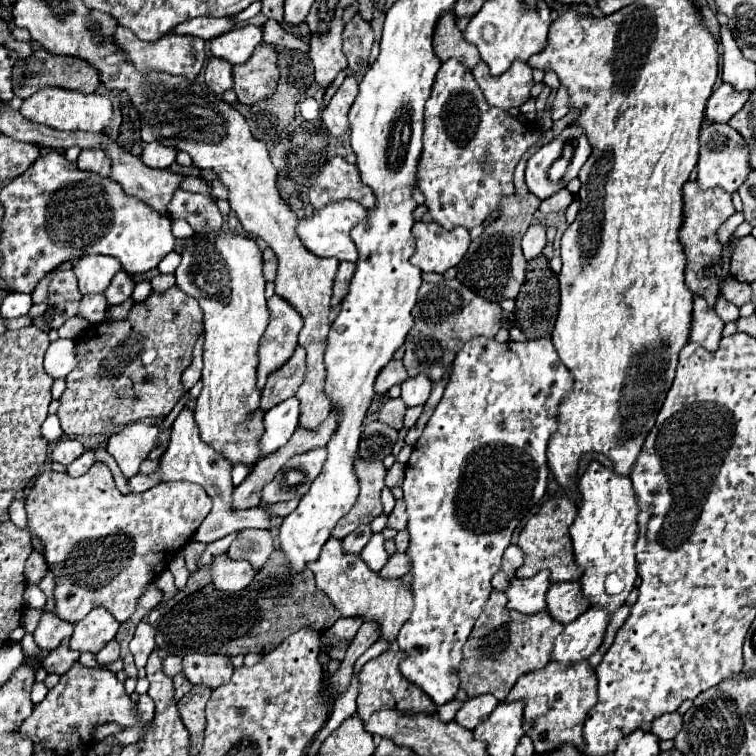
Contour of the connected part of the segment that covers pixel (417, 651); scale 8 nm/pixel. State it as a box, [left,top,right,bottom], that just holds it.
[397,337,571,705]

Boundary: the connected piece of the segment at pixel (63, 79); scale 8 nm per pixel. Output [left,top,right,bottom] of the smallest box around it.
[11,49,101,99]

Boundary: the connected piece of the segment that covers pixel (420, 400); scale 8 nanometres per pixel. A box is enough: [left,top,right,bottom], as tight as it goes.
[401,375,431,405]

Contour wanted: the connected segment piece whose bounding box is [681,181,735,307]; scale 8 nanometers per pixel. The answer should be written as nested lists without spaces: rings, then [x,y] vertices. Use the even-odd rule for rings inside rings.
[[[689,181],[683,187],[683,199],[685,199],[685,221],[681,227],[681,241],[687,255],[687,267],[685,267],[685,283],[695,293],[707,299],[707,303],[713,307],[717,301],[717,279],[707,277],[707,267],[715,263],[721,255],[721,245],[717,241],[717,229],[721,223],[729,219],[729,215],[735,213],[735,207],[731,203],[731,195],[723,189],[707,189],[703,191],[697,181]]]

